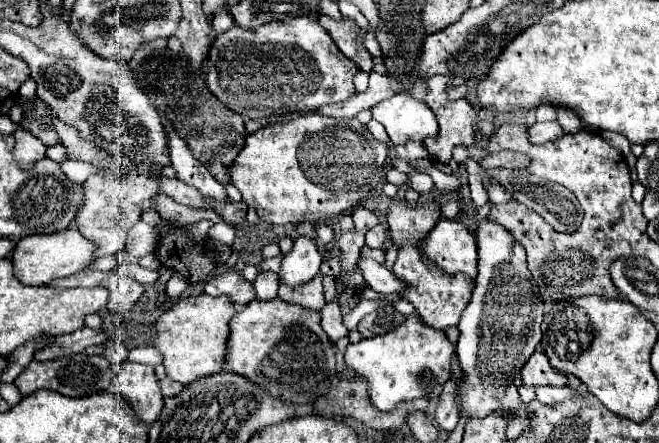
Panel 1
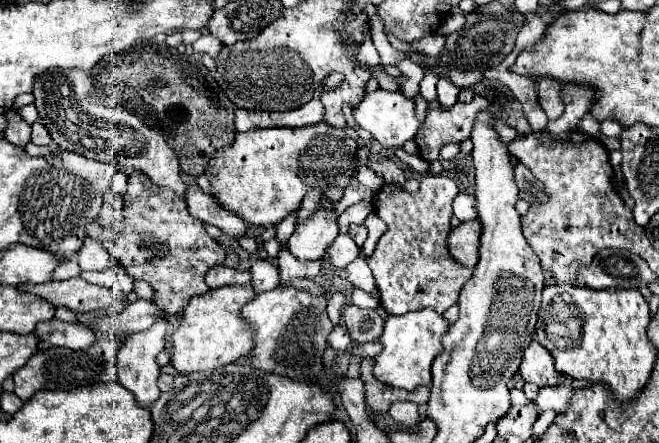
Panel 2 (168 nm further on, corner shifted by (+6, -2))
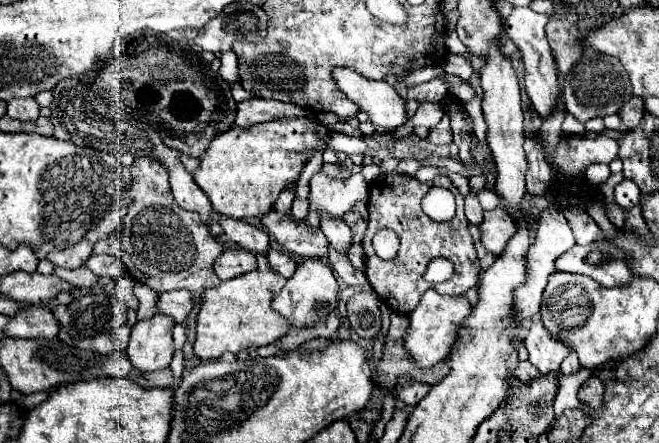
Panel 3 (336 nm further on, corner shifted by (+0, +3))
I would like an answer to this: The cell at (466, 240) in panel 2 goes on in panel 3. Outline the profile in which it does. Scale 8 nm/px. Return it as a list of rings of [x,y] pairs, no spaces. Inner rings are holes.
[[[496,207],[492,211],[484,211],[484,219],[478,225],[478,229],[482,247],[492,255],[500,255],[506,241],[514,233],[514,221],[510,219],[510,215],[506,215],[502,207]]]

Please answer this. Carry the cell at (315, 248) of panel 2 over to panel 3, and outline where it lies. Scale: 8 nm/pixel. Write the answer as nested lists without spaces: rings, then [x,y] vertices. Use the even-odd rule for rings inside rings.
[[[316,173],[310,181],[310,197],[308,197],[308,215],[306,225],[312,231],[320,229],[322,213],[328,213],[340,219],[354,203],[368,201],[368,193],[364,193],[366,183],[354,183],[352,191],[346,183],[326,177],[324,173]]]

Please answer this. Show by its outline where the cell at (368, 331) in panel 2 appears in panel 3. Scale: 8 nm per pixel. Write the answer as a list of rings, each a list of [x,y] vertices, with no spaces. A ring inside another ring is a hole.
[[[360,291],[348,301],[348,321],[354,333],[362,339],[374,339],[382,325],[382,299],[372,291]]]

